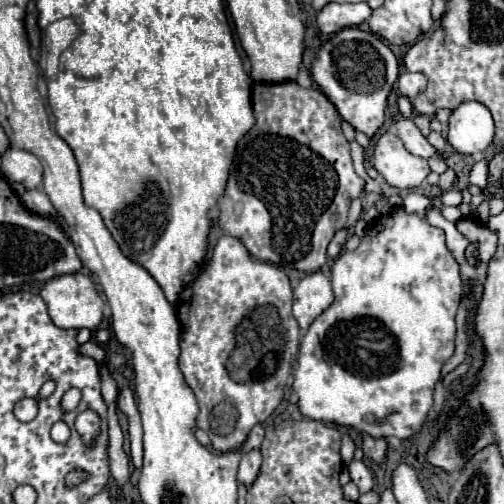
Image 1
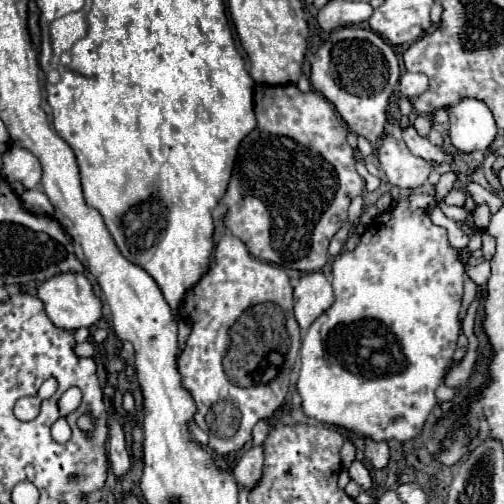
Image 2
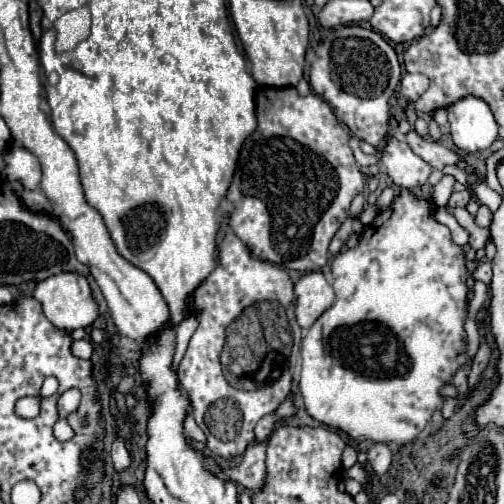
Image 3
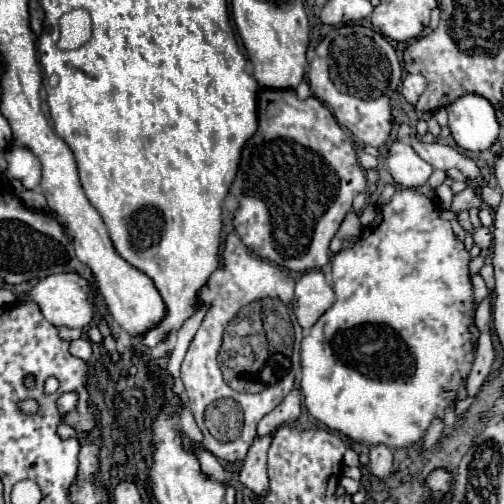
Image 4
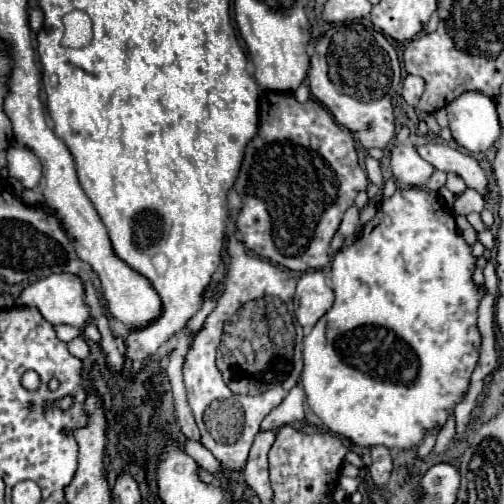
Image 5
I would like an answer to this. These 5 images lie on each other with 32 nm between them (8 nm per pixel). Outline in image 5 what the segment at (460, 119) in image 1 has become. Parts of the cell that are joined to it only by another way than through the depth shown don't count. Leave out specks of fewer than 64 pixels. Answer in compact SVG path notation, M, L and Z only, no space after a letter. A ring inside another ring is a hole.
M464 92L446 106L454 140L468 152L486 152L500 136L496 100L482 92Z

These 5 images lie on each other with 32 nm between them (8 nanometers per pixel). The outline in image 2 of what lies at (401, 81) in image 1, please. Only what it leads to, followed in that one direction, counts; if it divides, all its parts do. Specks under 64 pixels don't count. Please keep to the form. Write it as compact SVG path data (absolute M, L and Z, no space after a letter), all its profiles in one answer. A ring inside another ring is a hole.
M406 72L400 78L400 92L408 100L416 100L416 96L420 96L426 90L428 90L428 78L424 74L410 74L410 72Z

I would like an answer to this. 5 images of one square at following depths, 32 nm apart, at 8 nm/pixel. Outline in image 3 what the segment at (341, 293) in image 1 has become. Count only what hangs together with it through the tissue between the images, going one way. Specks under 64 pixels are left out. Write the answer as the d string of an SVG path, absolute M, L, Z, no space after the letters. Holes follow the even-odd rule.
M402 190L392 204L382 210L376 218L380 218L380 222L372 222L370 226L364 228L360 242L354 248L342 250L338 256L334 256L332 260L332 276L334 276L334 292L336 292L336 302L314 322L314 326L310 328L310 332L306 334L306 338L302 340L302 376L300 376L300 394L304 398L304 406L306 412L334 428L334 430L342 430L346 432L350 438L354 440L368 440L368 442L382 442L382 444L398 444L404 446L408 442L414 442L420 432L426 428L426 424L430 422L432 414L436 410L442 410L446 398L440 396L440 388L448 386L454 378L454 374L458 370L462 370L466 366L466 362L470 360L468 356L468 338L466 338L466 330L464 330L464 322L466 322L466 314L468 314L468 286L466 286L466 278L468 278L468 270L466 270L466 254L464 248L452 242L450 236L450 228L440 224L434 218L434 206L428 198L420 198L414 192Z

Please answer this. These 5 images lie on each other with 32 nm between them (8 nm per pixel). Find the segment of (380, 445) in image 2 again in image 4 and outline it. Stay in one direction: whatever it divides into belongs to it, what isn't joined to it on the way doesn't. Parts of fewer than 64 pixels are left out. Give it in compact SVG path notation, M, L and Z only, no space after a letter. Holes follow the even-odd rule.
M388 446L370 448L370 472L378 480L386 480L392 472L392 450Z

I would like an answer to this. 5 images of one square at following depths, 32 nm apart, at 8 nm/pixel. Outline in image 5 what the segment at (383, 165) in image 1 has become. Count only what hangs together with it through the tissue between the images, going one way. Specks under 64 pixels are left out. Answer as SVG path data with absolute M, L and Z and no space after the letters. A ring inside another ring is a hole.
M402 144L396 146L392 150L392 158L390 158L390 166L394 172L396 180L402 180L408 186L424 186L434 168L432 164L428 164L412 144Z

